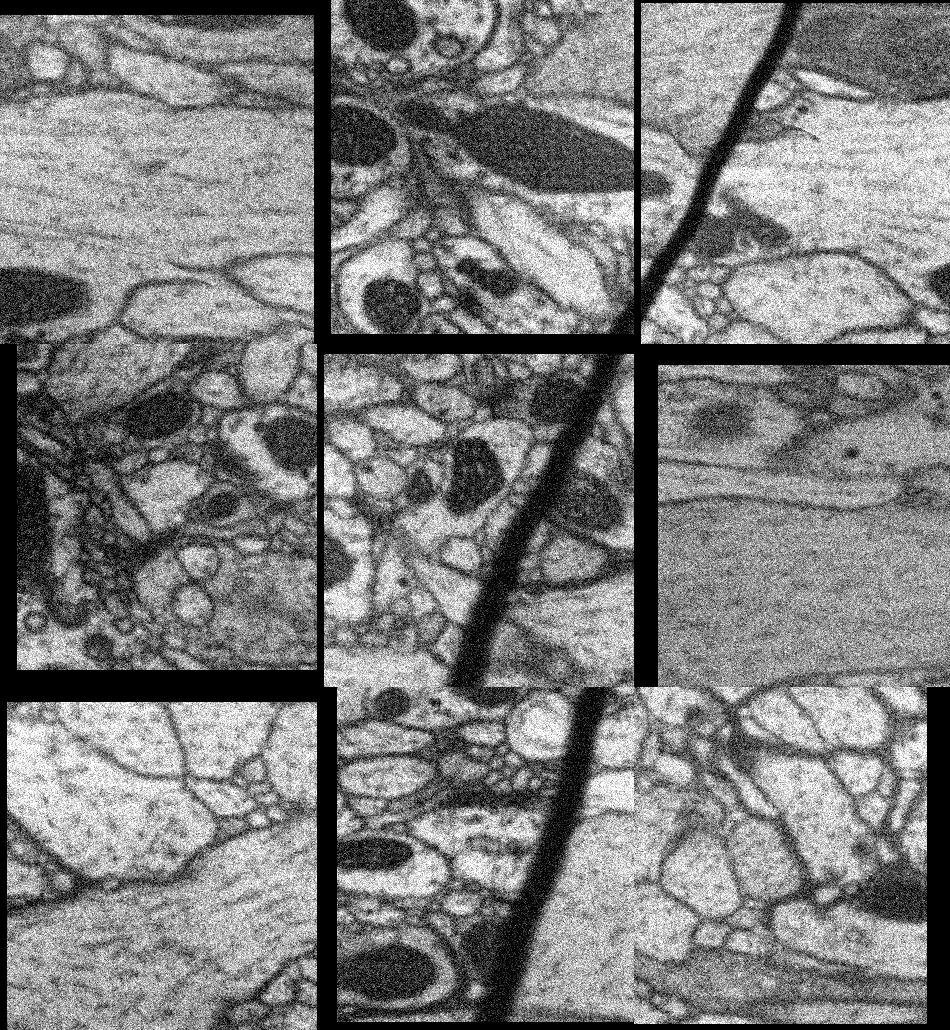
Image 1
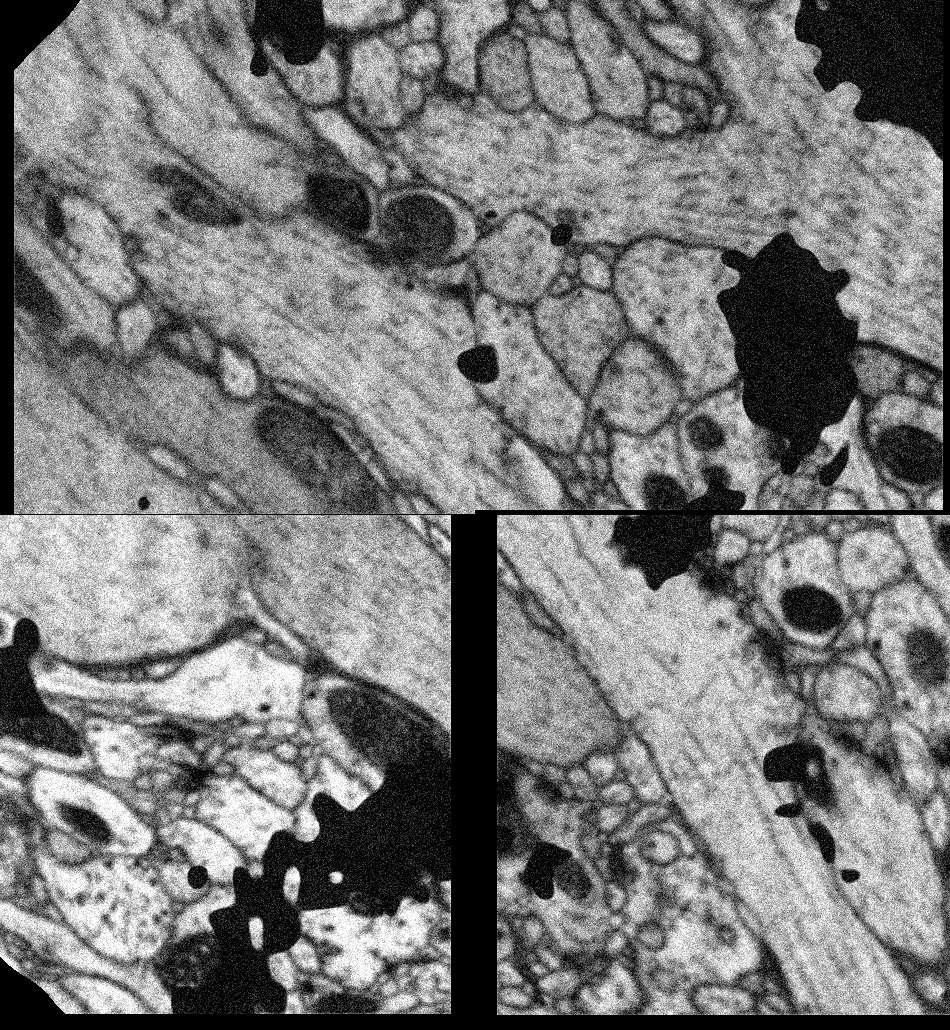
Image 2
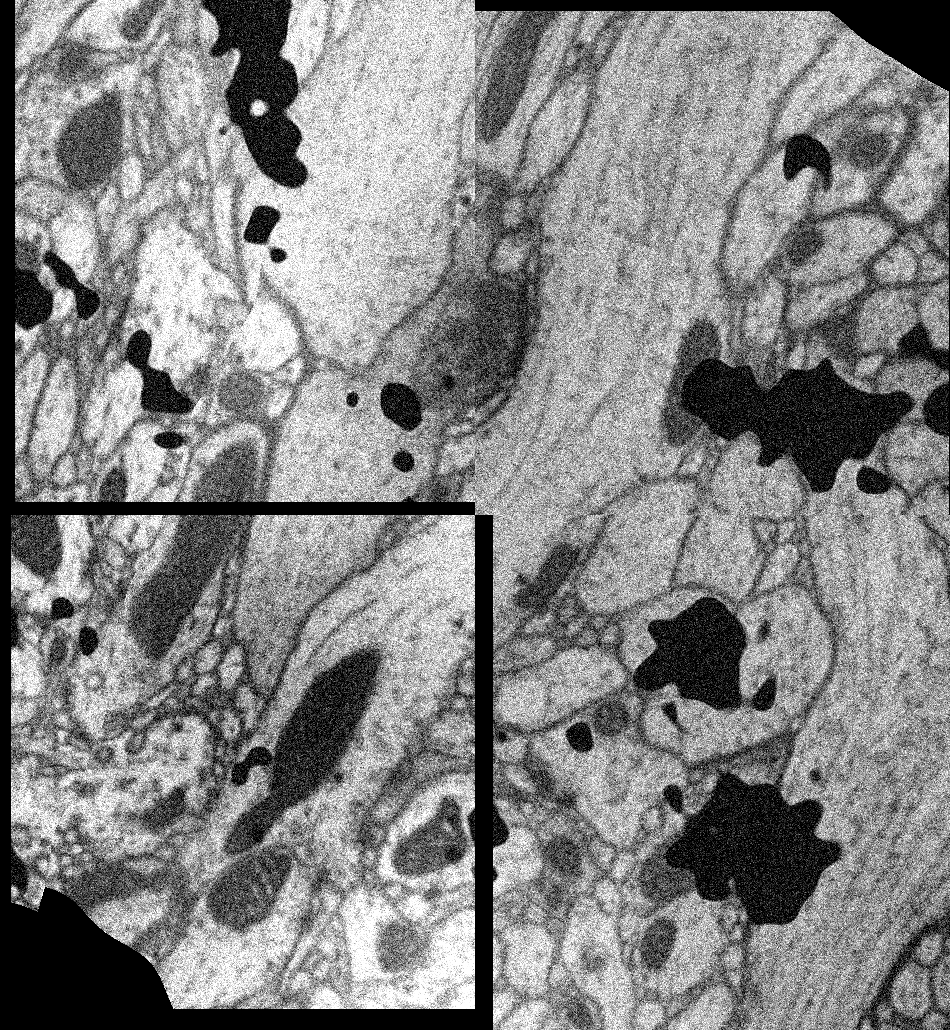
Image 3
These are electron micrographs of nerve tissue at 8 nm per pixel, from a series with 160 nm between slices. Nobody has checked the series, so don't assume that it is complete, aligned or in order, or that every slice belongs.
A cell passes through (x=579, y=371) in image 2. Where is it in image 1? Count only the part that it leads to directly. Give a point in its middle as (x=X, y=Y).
(x=221, y=725)

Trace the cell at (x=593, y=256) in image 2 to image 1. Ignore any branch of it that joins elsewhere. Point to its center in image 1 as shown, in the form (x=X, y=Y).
(x=224, y=799)

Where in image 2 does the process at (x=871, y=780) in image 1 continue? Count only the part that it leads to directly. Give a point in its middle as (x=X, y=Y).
(x=418, y=60)

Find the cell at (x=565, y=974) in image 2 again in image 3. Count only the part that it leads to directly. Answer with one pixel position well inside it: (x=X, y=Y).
(x=70, y=756)

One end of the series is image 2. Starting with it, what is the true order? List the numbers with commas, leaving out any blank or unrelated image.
2, 3, 1

